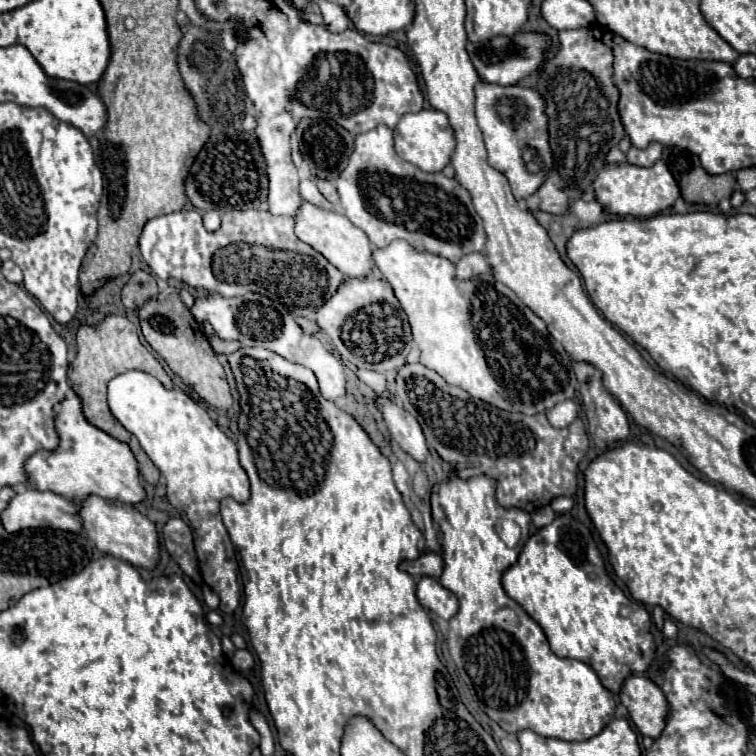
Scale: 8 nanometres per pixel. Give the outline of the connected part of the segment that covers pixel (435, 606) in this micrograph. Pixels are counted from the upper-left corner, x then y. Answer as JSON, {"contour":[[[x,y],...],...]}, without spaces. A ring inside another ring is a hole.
{"contour":[[[424,576],[418,582],[416,598],[426,610],[434,612],[436,616],[440,616],[444,620],[450,620],[458,612],[458,598],[444,586],[440,586],[440,582],[436,578]]]}

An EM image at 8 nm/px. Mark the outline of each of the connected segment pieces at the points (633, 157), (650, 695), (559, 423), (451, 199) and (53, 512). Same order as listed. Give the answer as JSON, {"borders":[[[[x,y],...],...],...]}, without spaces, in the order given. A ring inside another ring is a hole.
{"borders":[[[[658,142],[650,144],[650,146],[644,148],[644,150],[632,146],[632,148],[626,152],[628,162],[634,164],[634,166],[652,166],[656,160],[660,160],[660,156],[662,156],[662,144],[658,144]]],[[[630,676],[620,690],[620,700],[644,736],[654,740],[662,734],[662,726],[666,726],[666,696],[652,680]]],[[[564,400],[560,404],[556,404],[550,412],[548,412],[548,422],[554,428],[562,428],[568,426],[570,422],[576,420],[576,404],[572,400]]],[[[376,126],[374,130],[354,136],[354,152],[346,170],[342,170],[342,174],[336,178],[336,190],[340,196],[342,212],[356,228],[366,232],[372,246],[376,248],[384,248],[392,240],[406,240],[414,248],[444,256],[454,264],[472,250],[484,254],[486,234],[482,228],[482,220],[474,212],[470,194],[454,178],[446,178],[442,172],[422,172],[418,166],[402,160],[394,152],[392,130],[388,126]]],[[[26,488],[10,500],[2,512],[2,526],[6,532],[24,528],[58,528],[66,532],[82,532],[78,506],[54,492],[40,492]]]]}

